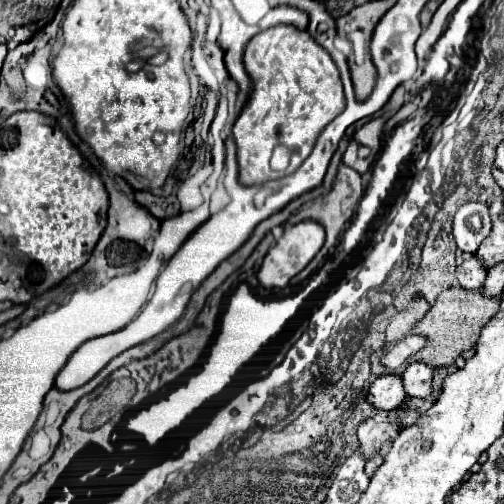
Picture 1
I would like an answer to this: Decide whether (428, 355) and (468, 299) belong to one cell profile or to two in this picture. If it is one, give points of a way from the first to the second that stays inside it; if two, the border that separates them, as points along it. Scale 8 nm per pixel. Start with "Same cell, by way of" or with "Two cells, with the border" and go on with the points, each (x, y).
Same cell, by way of (451, 332)

